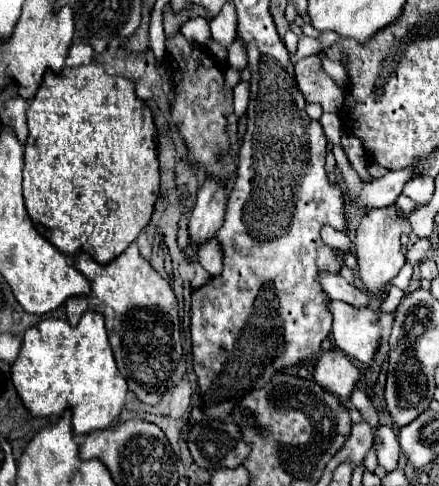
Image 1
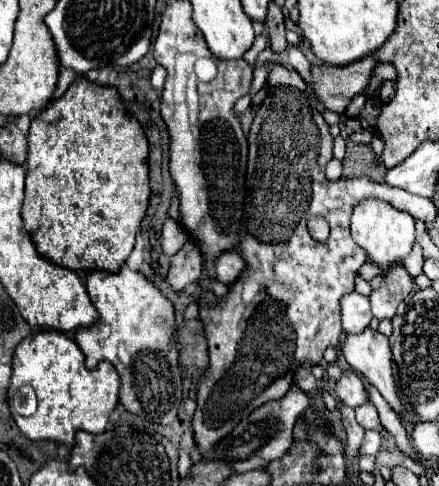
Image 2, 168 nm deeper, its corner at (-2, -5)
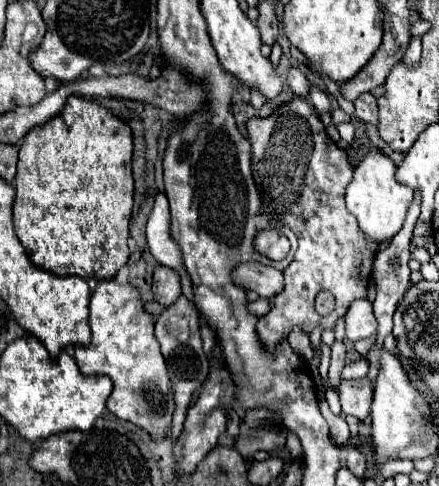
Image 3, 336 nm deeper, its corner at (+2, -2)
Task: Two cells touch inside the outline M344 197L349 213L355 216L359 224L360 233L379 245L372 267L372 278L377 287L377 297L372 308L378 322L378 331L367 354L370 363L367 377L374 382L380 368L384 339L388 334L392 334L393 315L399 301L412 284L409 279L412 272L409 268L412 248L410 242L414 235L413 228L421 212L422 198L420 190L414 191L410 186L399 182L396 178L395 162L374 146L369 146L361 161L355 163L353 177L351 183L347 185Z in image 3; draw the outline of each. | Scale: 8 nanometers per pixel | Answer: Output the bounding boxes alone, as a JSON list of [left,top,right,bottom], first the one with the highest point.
[[344,146,414,246],[367,190,422,382]]

